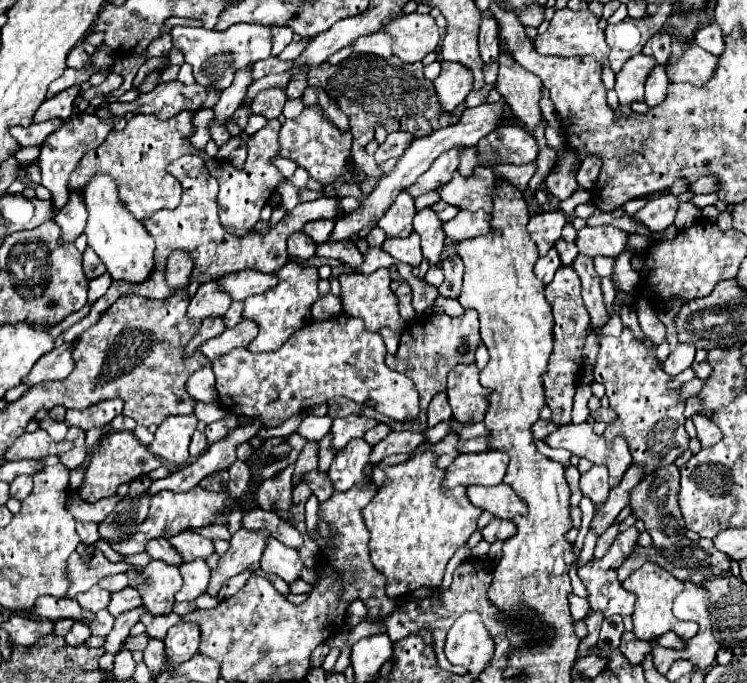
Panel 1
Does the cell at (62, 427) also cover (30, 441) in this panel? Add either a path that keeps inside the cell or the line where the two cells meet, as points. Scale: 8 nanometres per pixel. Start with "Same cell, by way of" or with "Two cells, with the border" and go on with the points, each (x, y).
Two cells, with the border (39, 429), (44, 429), (46, 432), (48, 432), (50, 438), (52, 438), (54, 442), (61, 442), (65, 439)

